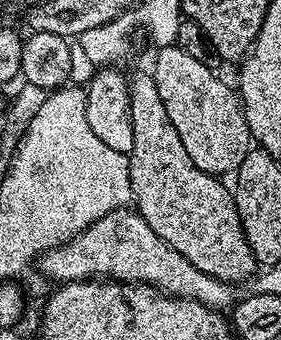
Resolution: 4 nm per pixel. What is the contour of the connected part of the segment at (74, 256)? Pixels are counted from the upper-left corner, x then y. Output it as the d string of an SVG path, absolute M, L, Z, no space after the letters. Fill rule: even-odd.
M130 207L105 214L105 218L93 222L93 226L86 228L79 236L74 236L68 244L50 248L42 253L38 264L40 270L54 282L110 278L115 282L150 286L166 295L196 300L216 310L230 309L233 304L232 285L197 270L189 258L177 254L177 250L163 241L151 229L149 222L145 222L145 218Z

